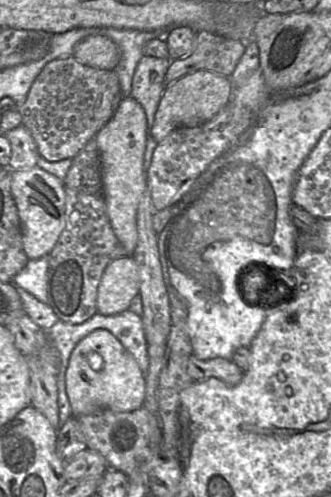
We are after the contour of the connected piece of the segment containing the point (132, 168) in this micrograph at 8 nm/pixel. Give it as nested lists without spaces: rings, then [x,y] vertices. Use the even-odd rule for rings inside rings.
[[[131,96],[123,98],[110,121],[96,134],[107,216],[126,255],[132,255],[138,239],[137,210],[147,189],[143,166],[147,141],[147,117],[142,105]]]

